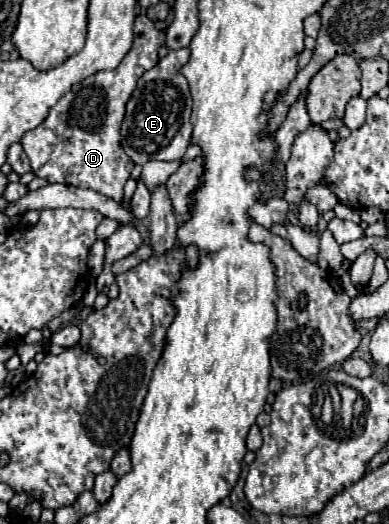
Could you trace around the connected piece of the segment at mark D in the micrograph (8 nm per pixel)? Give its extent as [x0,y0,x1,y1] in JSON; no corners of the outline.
[21,16,165,202]

